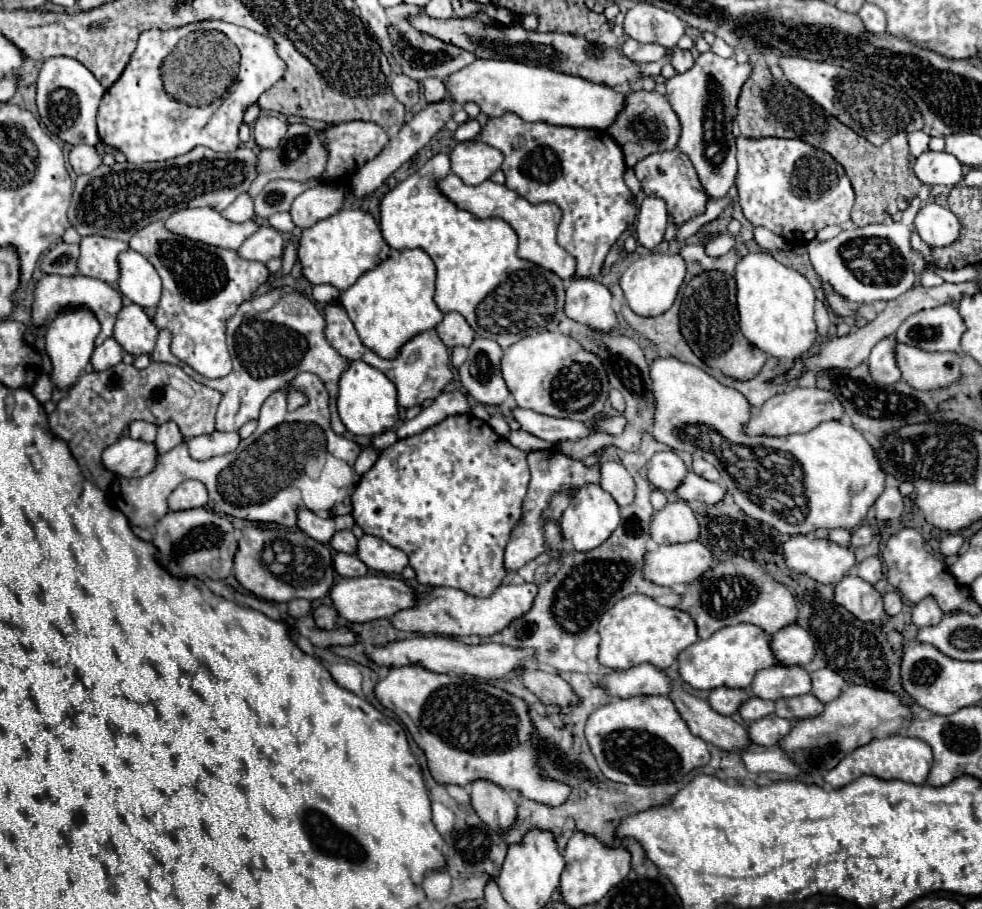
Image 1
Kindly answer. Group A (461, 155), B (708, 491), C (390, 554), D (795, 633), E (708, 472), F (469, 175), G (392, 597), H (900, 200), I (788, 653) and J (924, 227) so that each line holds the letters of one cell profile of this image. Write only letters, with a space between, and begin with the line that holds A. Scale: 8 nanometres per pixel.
A F
B
C
D I
E
G
H
J

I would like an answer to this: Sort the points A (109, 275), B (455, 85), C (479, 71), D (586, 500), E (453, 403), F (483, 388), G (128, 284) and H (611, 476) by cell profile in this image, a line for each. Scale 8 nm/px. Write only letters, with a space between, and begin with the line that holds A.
A
B C
D
E
F
G
H

